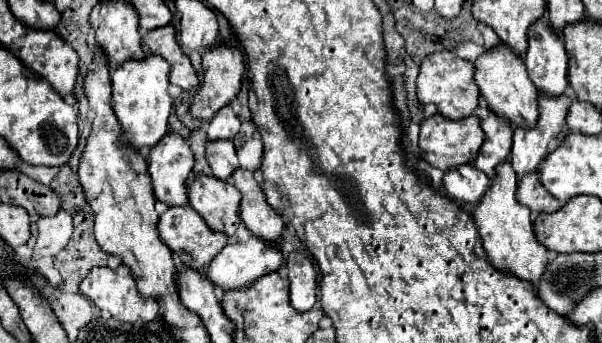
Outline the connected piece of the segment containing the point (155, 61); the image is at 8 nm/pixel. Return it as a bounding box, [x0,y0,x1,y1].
[112,55,172,151]

